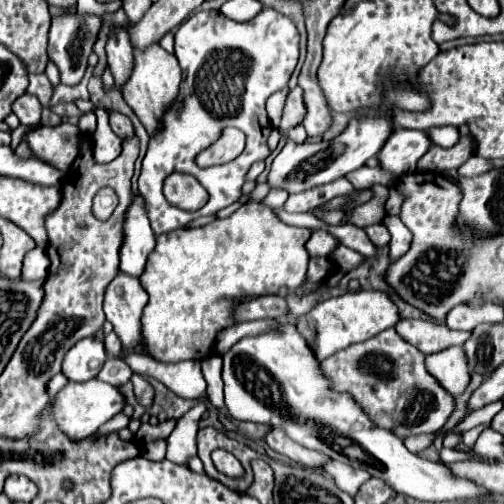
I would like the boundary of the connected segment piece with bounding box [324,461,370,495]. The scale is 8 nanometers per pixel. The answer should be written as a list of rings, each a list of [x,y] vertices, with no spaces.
[[[326,461],[326,463],[324,463],[324,471],[326,471],[326,473],[334,479],[334,483],[336,483],[342,491],[346,491],[348,495],[356,495],[356,491],[360,489],[360,485],[370,479],[368,471],[348,467],[346,463],[340,463],[340,461]]]

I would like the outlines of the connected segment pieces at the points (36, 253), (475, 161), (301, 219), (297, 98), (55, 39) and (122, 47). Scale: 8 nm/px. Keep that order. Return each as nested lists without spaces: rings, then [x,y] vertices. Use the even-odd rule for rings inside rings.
[[[36,247],[32,253],[26,255],[24,259],[24,271],[22,279],[44,279],[48,275],[50,261],[46,252],[46,247]]]
[[[474,155],[472,159],[468,159],[458,171],[460,171],[460,175],[480,175],[480,173],[486,173],[486,171],[490,171],[494,165],[492,165],[492,161],[490,159],[484,159],[484,157],[478,157],[478,155]]]
[[[281,209],[281,212],[276,213],[279,219],[284,223],[292,223],[292,225],[302,225],[302,227],[312,227],[312,229],[324,229],[324,225],[316,219],[312,219],[308,213],[288,213]]]
[[[300,87],[290,89],[288,97],[286,97],[286,105],[282,111],[282,121],[280,121],[280,129],[288,131],[290,127],[296,127],[298,123],[302,123],[304,119],[304,103],[302,103],[302,91]]]
[[[68,11],[64,15],[52,17],[48,55],[50,55],[50,61],[60,69],[64,85],[78,85],[82,81],[88,67],[88,57],[92,55],[92,47],[98,39],[100,27],[102,27],[102,17],[98,15],[80,15],[76,11]],[[84,31],[90,31],[90,41]]]
[[[116,29],[112,37],[106,43],[108,53],[108,65],[114,77],[114,87],[122,91],[122,85],[130,79],[132,67],[134,67],[134,51],[132,45],[128,45],[128,31]]]

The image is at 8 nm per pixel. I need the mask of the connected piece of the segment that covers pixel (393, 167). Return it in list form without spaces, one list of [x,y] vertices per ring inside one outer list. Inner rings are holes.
[[[396,129],[378,155],[382,169],[400,177],[414,173],[420,155],[424,155],[432,145],[427,135],[420,130]]]

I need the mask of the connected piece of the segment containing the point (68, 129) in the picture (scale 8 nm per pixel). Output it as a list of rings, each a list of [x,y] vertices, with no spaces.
[[[70,123],[37,127],[25,135],[34,157],[68,171],[78,154],[80,129]]]

